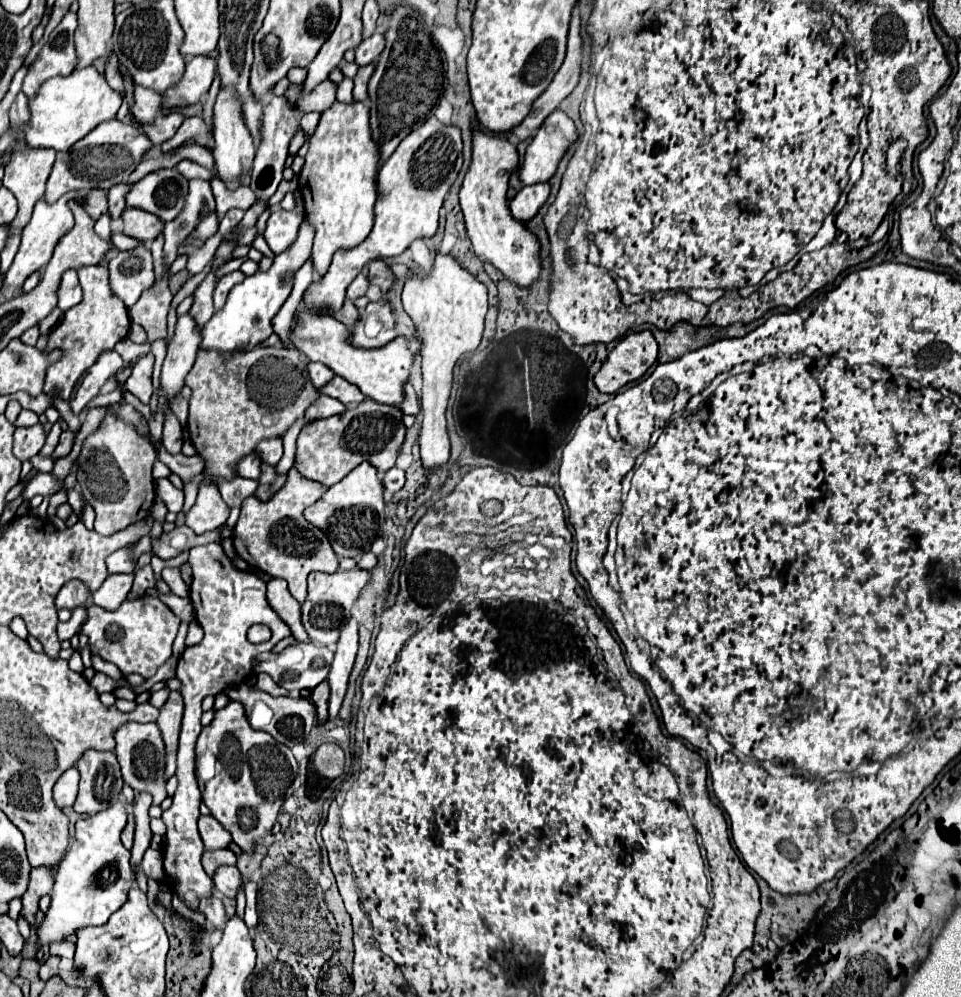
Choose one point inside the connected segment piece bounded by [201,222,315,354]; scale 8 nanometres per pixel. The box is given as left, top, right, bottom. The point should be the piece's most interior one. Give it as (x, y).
(244, 322)

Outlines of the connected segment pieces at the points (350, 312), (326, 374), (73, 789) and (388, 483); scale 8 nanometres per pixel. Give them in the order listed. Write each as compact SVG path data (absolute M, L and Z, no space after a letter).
M345 300L343 308L339 312L335 312L335 318L347 326L355 326L355 322L359 322L359 310L353 304L353 300Z
M310 362L307 365L307 370L309 378L317 388L325 386L334 377L333 371L319 362Z
M71 766L59 776L59 782L55 782L53 786L53 800L59 808L73 806L77 796L77 782L79 782L79 772L75 766Z
M391 468L391 470L383 476L383 484L385 484L385 490L387 490L387 492L391 492L391 494L399 492L399 490L403 488L403 484L405 484L405 472L399 470L399 468Z

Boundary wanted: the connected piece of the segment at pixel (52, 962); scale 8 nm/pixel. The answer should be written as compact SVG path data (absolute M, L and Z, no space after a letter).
M49 956L45 962L43 962L43 966L41 966L41 970L39 970L39 976L41 976L41 980L49 980L51 976L55 976L57 974L57 970L59 970L59 956Z

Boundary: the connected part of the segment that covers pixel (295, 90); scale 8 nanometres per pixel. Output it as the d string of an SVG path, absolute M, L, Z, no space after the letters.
M327 80L327 82L321 82L311 94L303 96L301 94L301 86L291 84L289 90L285 92L285 96L293 104L297 104L301 112L309 112L309 110L311 112L323 112L323 110L327 110L337 100L335 98L335 90L337 90L337 84L331 82L331 80Z

